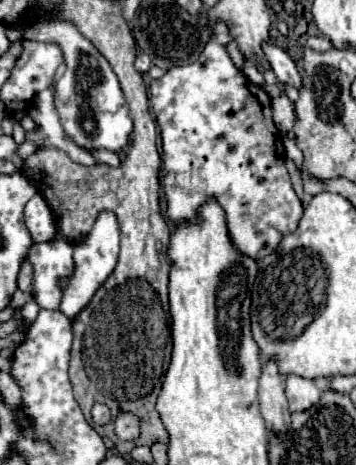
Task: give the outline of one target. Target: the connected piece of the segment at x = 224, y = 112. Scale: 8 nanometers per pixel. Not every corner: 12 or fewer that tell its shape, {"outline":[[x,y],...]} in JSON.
{"outline":[[226,25],[150,85],[168,217],[214,195],[256,261],[302,203]]}

